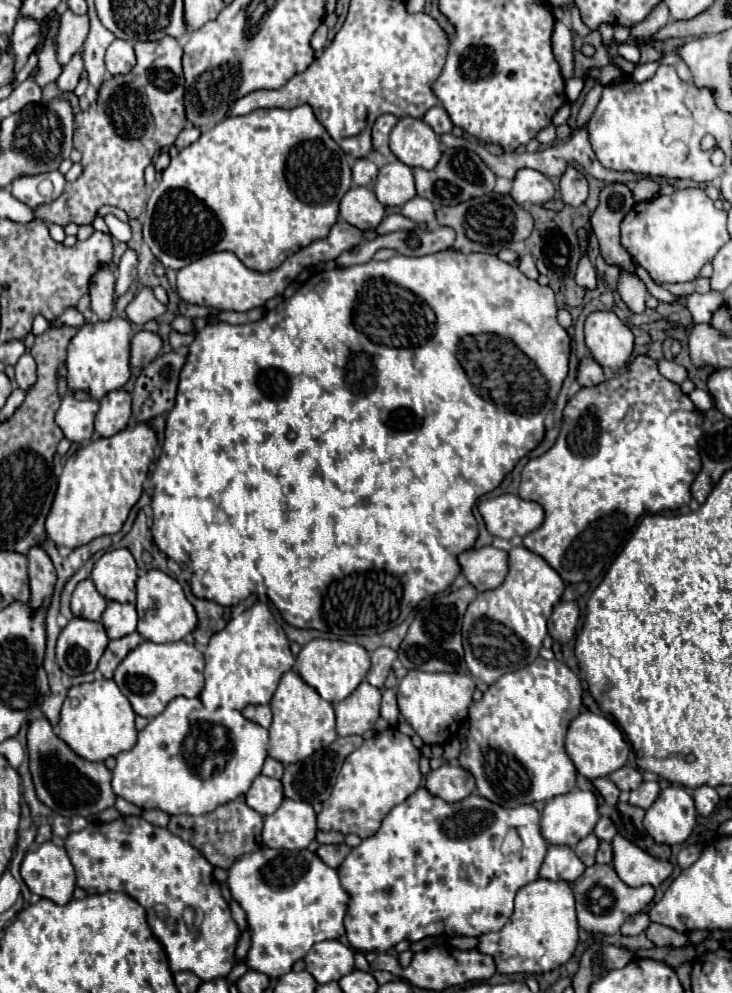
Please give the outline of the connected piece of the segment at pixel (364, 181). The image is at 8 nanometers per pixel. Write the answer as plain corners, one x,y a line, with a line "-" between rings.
357,159
353,165
353,183
357,187
373,187
379,169
371,159

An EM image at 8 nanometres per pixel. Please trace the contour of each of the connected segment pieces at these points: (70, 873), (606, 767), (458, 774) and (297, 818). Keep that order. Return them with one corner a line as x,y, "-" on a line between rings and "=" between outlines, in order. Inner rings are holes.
57,841
31,849
21,863
21,877
31,893
57,905
65,905
73,897
75,871
65,847
=
583,711
569,723
569,729
565,733
565,751
571,757
577,771
581,775
585,775
587,779
607,777
609,773
623,767
629,757
629,745
623,737
623,733
619,731
619,727
613,721
609,721
607,717
595,715
591,711
=
447,763
447,765
451,767
439,767
427,775
425,787
431,795
447,803
455,803
469,797
475,791
475,779
469,771
461,769
457,763
=
285,799
281,807
265,817
263,843
271,849
305,849
317,833
317,817
309,803

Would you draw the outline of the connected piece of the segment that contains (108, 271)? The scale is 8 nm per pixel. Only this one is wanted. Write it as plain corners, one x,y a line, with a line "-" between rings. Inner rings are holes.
101,265
97,269
97,273
91,277
91,283
89,283
91,311
101,321
111,317
111,311
113,311
113,285
115,285
113,265

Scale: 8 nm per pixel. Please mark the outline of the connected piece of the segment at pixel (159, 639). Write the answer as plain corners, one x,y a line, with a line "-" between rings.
151,569
145,575
141,575
136,582
136,610
139,613
139,625
137,633
145,641
153,643
169,643
169,641
181,641
187,635
193,633
197,627
197,615
193,605
185,599
185,593
181,585
169,577
167,573
159,569

